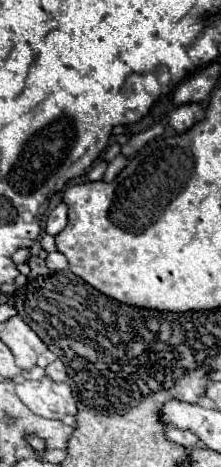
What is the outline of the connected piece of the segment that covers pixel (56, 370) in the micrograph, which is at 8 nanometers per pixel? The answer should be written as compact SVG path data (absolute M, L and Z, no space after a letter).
M58 359L46 367L46 375L48 375L52 381L56 381L56 383L62 383L62 381L68 379L68 377L66 377L66 367L64 367L62 361L58 361Z

